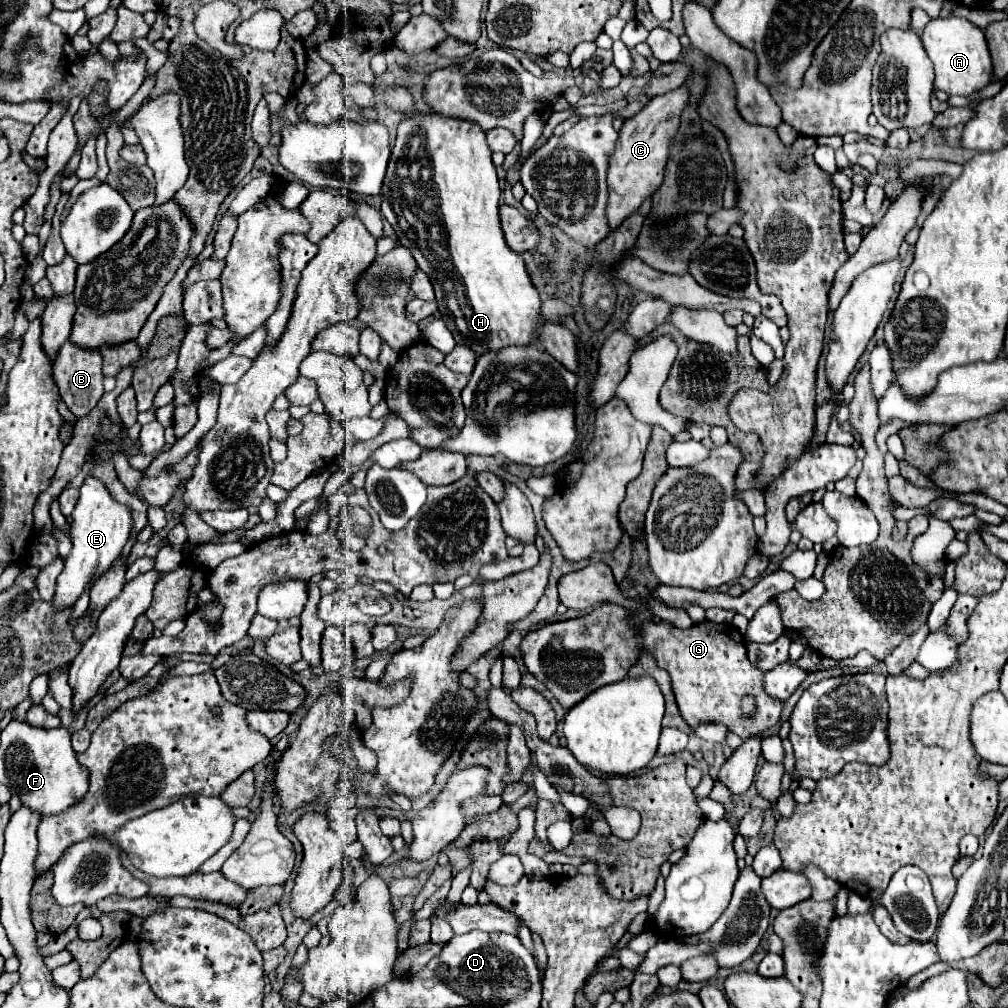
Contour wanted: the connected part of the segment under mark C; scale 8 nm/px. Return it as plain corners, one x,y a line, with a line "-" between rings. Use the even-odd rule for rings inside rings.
684,83
678,89
652,97
638,115
624,121
616,151
608,167
610,197
608,197
606,213
608,213
610,229
616,229
630,213
634,213
642,205
644,199
648,199
662,185
672,139
680,127
682,111
688,107
688,99
690,99
690,85

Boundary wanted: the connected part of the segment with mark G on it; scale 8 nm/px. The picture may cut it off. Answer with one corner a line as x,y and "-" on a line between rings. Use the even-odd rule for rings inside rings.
650,621
644,623
642,641
646,649
654,653
658,665
670,673
680,715
692,729
698,723
722,723
746,739
778,725
784,701
776,701
776,697
764,693
764,673
748,661
744,637
732,623
718,625
704,621
680,631
666,621
-
744,697
756,699
754,713
742,711
740,703

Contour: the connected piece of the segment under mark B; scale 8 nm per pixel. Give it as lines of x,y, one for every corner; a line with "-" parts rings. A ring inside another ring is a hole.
66,341
60,347
60,353
56,353
52,375
58,383
62,401
78,419
88,415
96,407
96,403
100,401
100,397
104,393
104,389
102,389
102,379
104,379
102,353
96,349
80,349
80,345
72,345
72,341

